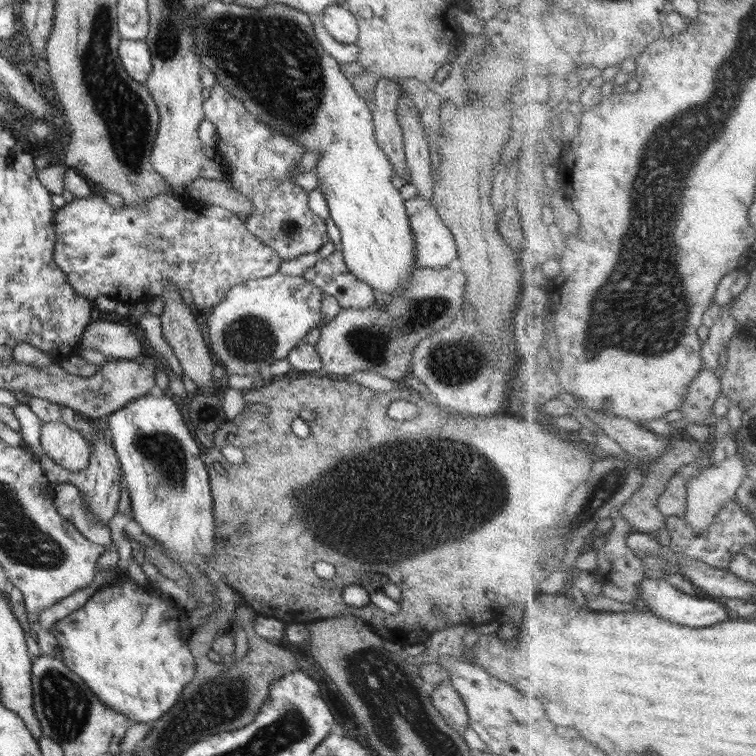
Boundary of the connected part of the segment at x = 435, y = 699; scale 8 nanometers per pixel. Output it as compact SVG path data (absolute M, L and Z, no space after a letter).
M445 682L436 686L430 692L430 699L432 699L432 705L440 711L440 715L446 719L446 723L450 724L452 728L469 727L469 716L464 701L462 701L460 693L450 683Z

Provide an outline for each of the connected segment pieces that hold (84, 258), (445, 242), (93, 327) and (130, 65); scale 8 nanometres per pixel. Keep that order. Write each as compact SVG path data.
M164 192L160 195L150 197L144 201L142 207L132 207L128 203L124 203L122 208L114 208L109 203L106 203L104 196L90 196L88 198L74 198L74 200L66 203L66 206L58 208L54 212L54 229L56 229L56 245L54 250L53 260L56 262L58 267L66 273L66 278L68 283L72 285L76 293L86 297L87 299L93 301L100 294L104 296L110 296L112 300L117 302L122 302L125 304L136 304L138 302L145 301L158 294L164 292L164 286L170 284L176 284L178 290L188 290L194 298L194 304L201 308L214 308L216 304L220 304L226 293L237 284L242 284L249 280L256 280L259 278L266 278L267 276L272 276L274 273L280 271L280 264L282 264L283 259L269 246L266 245L264 241L260 241L256 235L252 235L248 228L246 228L245 218L241 217L226 208L222 208L216 205L207 205L202 207L202 205L196 205L193 202L192 197L186 195L168 195Z
M410 198L404 202L414 241L419 267L444 269L459 258L454 236L440 219L434 204L426 198Z
M94 319L86 326L84 334L82 334L82 348L78 352L85 349L96 349L106 356L108 360L111 359L133 359L142 352L142 342L136 338L132 330L122 323L115 323L112 321L103 321Z
M121 39L118 55L128 75L144 85L152 70L152 54L148 43L145 40Z

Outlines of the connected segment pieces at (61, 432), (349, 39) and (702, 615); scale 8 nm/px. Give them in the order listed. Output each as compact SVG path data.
M58 421L43 423L39 439L41 450L52 462L62 466L64 472L82 470L89 463L92 445L78 431L70 428L70 425Z
M338 4L326 7L320 14L323 25L334 40L342 44L355 44L359 37L356 17L346 7Z
M646 578L642 582L642 591L646 609L650 610L656 615L660 615L665 620L682 624L683 626L692 626L693 628L707 628L708 626L715 626L720 622L727 622L732 620L734 615L722 603L717 600L702 600L696 596L690 596L682 590L678 590L674 584L671 584L667 579Z

